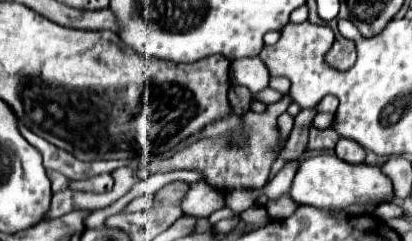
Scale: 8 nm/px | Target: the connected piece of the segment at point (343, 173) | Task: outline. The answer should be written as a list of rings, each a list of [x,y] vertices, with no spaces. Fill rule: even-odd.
[[[314,155],[300,163],[290,193],[296,203],[312,205],[312,207],[330,207],[330,209],[344,209],[352,203],[368,203],[376,199],[380,203],[392,201],[392,185],[384,179],[380,167],[374,165],[350,165],[338,159],[336,155]]]

